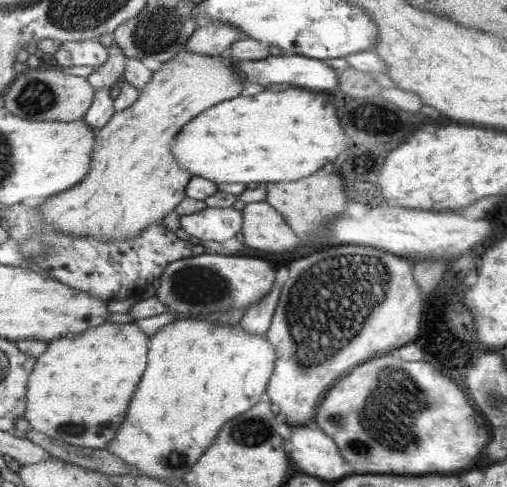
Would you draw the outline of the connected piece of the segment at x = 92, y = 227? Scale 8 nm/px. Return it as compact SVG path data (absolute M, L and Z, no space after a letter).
M186 50L178 52L170 61L163 62L160 69L152 73L146 86L139 90L136 102L126 110L115 112L102 129L96 130L94 150L90 154L92 168L86 180L60 196L49 197L46 202L36 207L43 215L42 225L46 225L48 229L54 227L63 236L71 238L90 236L101 242L111 242L135 238L147 226L162 222L164 217L174 211L186 197L186 188L192 179L192 174L188 170L172 170L182 166L178 166L178 161L169 146L172 146L182 126L186 126L186 122L202 114L202 110L208 110L218 102L240 96L244 84L234 70L236 62L239 60L232 57L210 56Z

